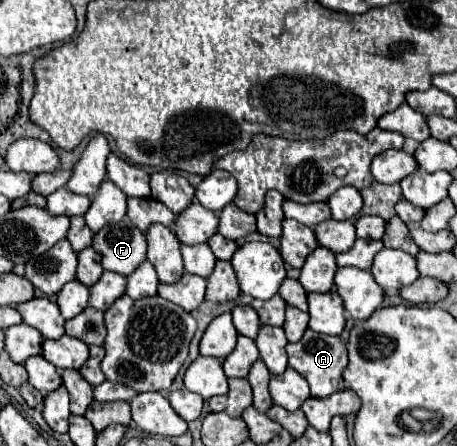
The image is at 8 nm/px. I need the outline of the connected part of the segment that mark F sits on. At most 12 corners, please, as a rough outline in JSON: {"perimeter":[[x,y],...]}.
{"perimeter":[[128,219],[108,223],[92,249],[102,267],[132,275],[146,261],[146,237]]}

